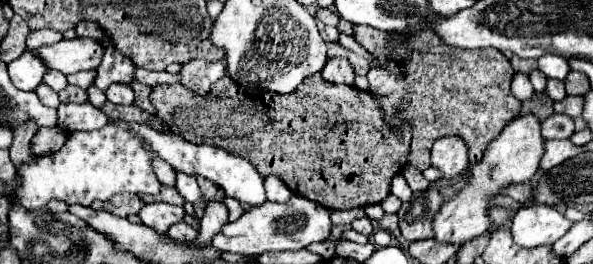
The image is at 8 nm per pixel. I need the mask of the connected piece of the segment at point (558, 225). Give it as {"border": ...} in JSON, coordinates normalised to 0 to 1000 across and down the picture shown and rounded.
{"border":[[[894,769],[870,799],[860,875],[877,936],[907,936],[934,928],[961,860],[965,845],[938,784]]]}

